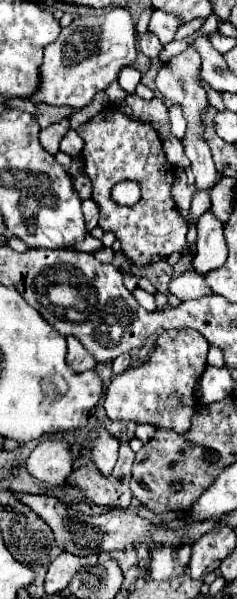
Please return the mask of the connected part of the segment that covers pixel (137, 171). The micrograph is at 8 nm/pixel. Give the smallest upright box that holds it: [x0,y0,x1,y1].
[76,104,188,266]

